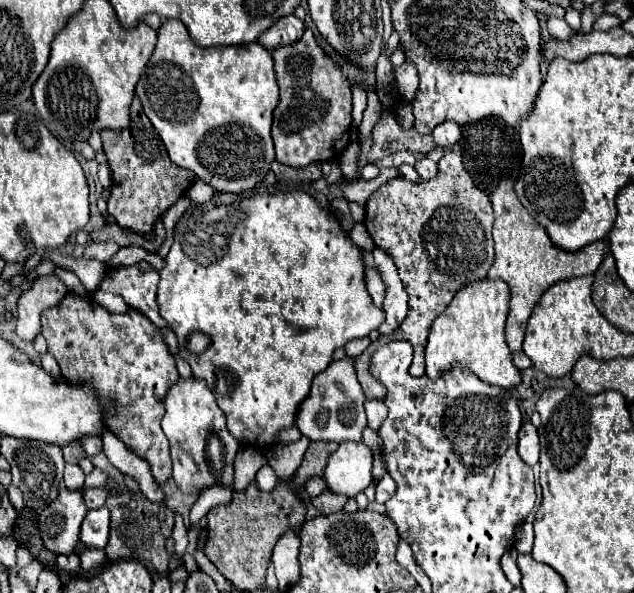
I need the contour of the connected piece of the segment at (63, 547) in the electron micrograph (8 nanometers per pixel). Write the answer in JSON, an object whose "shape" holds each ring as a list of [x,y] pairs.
{"shape":[[[62,491],[60,497],[38,517],[44,547],[56,555],[74,553],[86,513],[88,509],[82,501],[82,491]]]}

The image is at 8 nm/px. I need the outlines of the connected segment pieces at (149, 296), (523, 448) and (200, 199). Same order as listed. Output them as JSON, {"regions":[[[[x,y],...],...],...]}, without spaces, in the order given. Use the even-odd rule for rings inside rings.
{"regions":[[[[130,265],[110,269],[104,275],[100,289],[120,295],[132,309],[146,315],[156,327],[166,327],[166,321],[156,309],[156,285],[158,273],[154,269],[140,273],[138,265]]],[[[524,423],[520,427],[520,433],[518,433],[518,455],[522,457],[522,461],[530,467],[534,467],[538,463],[538,433],[534,429],[532,423]]],[[[198,179],[198,181],[188,189],[188,197],[190,197],[190,201],[196,203],[196,205],[206,205],[208,201],[214,199],[214,195],[216,195],[216,191],[214,191],[206,181],[202,181],[202,179]]]]}

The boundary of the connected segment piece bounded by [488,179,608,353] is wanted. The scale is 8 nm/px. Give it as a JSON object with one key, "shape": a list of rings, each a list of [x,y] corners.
{"shape":[[[502,179],[500,185],[490,195],[492,207],[494,207],[494,247],[496,247],[496,259],[494,265],[488,271],[488,279],[500,279],[508,283],[510,287],[510,313],[506,321],[506,341],[512,353],[522,351],[526,325],[532,315],[532,309],[540,303],[540,297],[548,287],[552,287],[558,281],[574,279],[582,275],[594,275],[604,261],[604,255],[608,253],[608,245],[604,241],[590,243],[588,247],[568,253],[562,249],[556,249],[552,241],[548,241],[548,235],[540,225],[528,217],[528,211],[520,205],[510,179]]]}

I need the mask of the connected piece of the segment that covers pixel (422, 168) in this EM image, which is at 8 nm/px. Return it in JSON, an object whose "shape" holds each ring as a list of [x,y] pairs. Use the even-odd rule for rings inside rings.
{"shape":[[[428,157],[420,159],[420,161],[418,161],[414,167],[416,167],[418,175],[422,177],[422,181],[424,181],[424,179],[432,179],[432,177],[436,175],[436,171],[438,171],[438,165],[436,165],[434,161],[430,161]]]}

